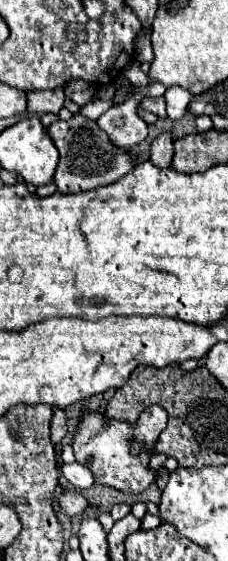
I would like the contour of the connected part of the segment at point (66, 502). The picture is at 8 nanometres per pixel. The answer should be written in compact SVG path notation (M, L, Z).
M64 491L64 493L58 497L58 503L60 503L62 513L66 513L68 517L78 515L78 513L82 513L82 511L88 507L88 501L86 501L78 491Z

